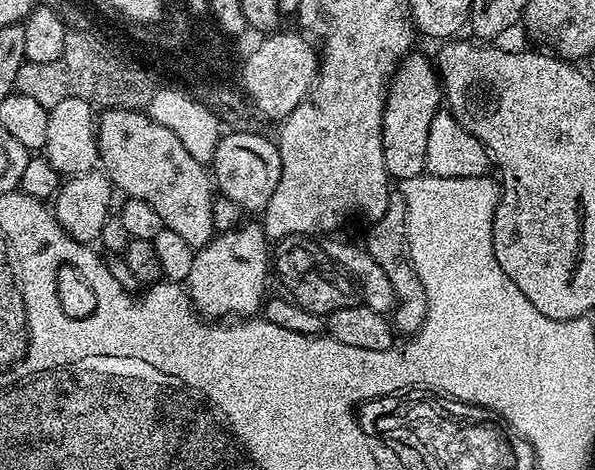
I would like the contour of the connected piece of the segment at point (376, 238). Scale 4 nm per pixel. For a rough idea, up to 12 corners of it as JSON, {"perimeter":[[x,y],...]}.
{"perimeter":[[390,193],[372,223],[369,254],[387,272],[392,325],[412,336],[429,296],[409,262],[405,201]]}

